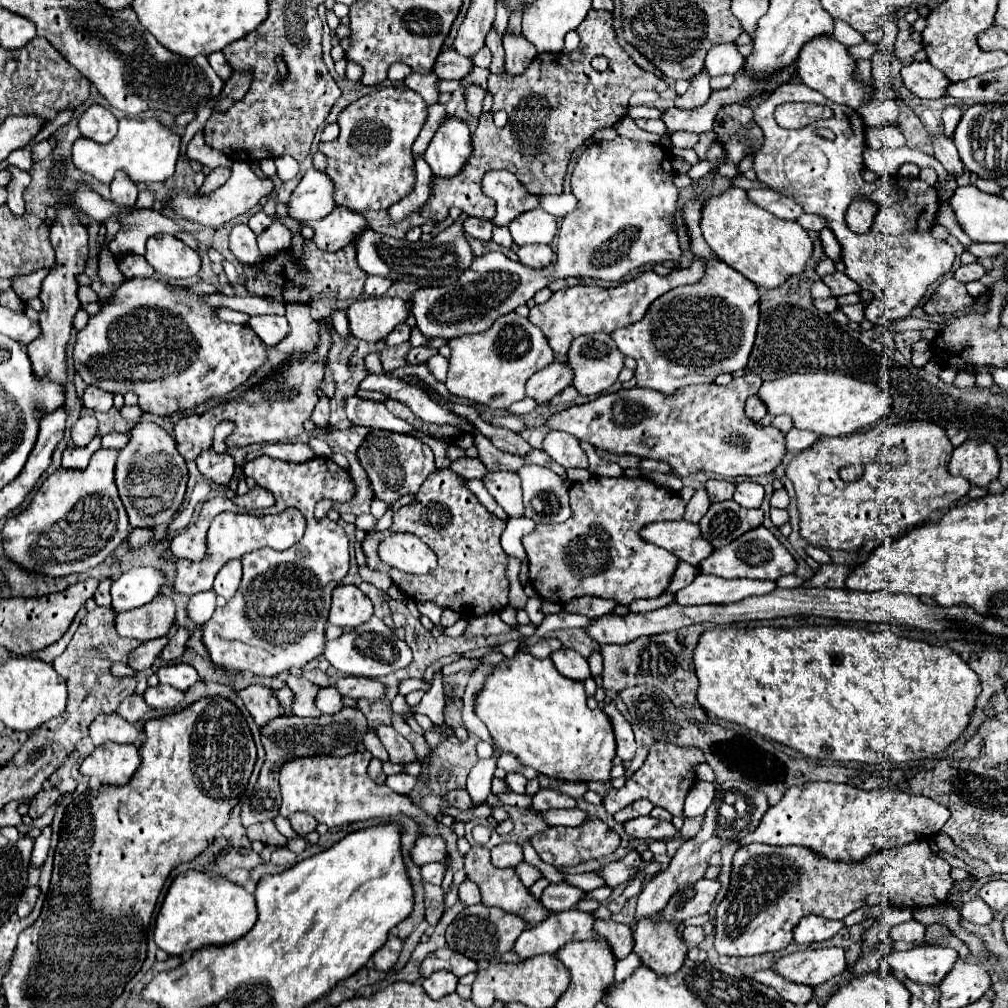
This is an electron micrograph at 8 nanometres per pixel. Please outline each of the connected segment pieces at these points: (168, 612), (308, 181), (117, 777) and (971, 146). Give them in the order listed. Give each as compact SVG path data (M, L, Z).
M158 595L144 607L116 613L116 631L120 637L138 639L140 643L164 637L174 623L174 601Z
M312 167L294 189L288 203L288 213L296 221L318 221L324 219L334 207L332 179L324 171Z
M108 741L96 747L94 753L82 761L80 773L94 775L100 779L100 783L126 785L138 765L140 755L134 745L118 745Z
M994 103L972 105L968 111L964 111L956 127L956 133L954 133L954 145L960 153L964 169L982 179L1002 179L1004 177L1004 165L988 167L974 159L974 153L990 143L990 131L994 127L994 121L992 121L994 111L996 111Z

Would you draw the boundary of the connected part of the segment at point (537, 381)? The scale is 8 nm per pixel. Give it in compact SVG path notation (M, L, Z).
M556 359L554 363L550 363L548 367L544 367L542 371L538 371L536 375L530 377L526 395L534 397L540 405L548 405L548 401L556 393L560 393L562 389L572 385L572 371L568 367L570 365L566 359Z

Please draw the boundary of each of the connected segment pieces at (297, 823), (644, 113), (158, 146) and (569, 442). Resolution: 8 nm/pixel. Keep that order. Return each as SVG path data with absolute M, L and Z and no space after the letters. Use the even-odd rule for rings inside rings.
M294 813L288 817L290 823L292 823L292 829L298 833L298 835L306 835L306 833L312 833L316 831L316 825L318 821L312 819L312 815L308 813Z
M630 107L628 117L632 119L658 119L662 113L652 107Z
M120 119L118 135L106 143L98 145L90 139L76 139L72 145L72 163L90 175L94 175L102 183L110 183L114 173L118 169L126 171L132 181L136 183L156 183L166 181L176 167L178 161L178 149L180 149L180 135L168 129L158 119Z
M550 431L542 443L542 449L564 469L570 469L570 467L586 469L588 467L588 457L584 449L580 447L580 441L572 437L570 433Z

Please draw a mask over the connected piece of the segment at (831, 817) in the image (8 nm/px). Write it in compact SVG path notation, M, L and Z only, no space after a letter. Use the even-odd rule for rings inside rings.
M808 781L790 787L778 801L778 805L766 811L756 831L740 839L740 847L752 843L774 847L800 845L820 857L826 857L828 861L862 863L882 849L928 839L940 833L942 825L948 819L948 807L924 795L910 795L886 789L864 791L844 783Z

